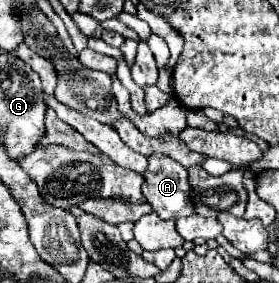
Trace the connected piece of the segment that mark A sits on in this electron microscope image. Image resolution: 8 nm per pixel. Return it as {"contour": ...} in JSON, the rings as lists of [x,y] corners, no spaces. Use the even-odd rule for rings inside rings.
{"contour":[[[164,154],[150,156],[144,178],[142,194],[162,220],[196,214],[190,200],[188,172],[176,160]]]}

